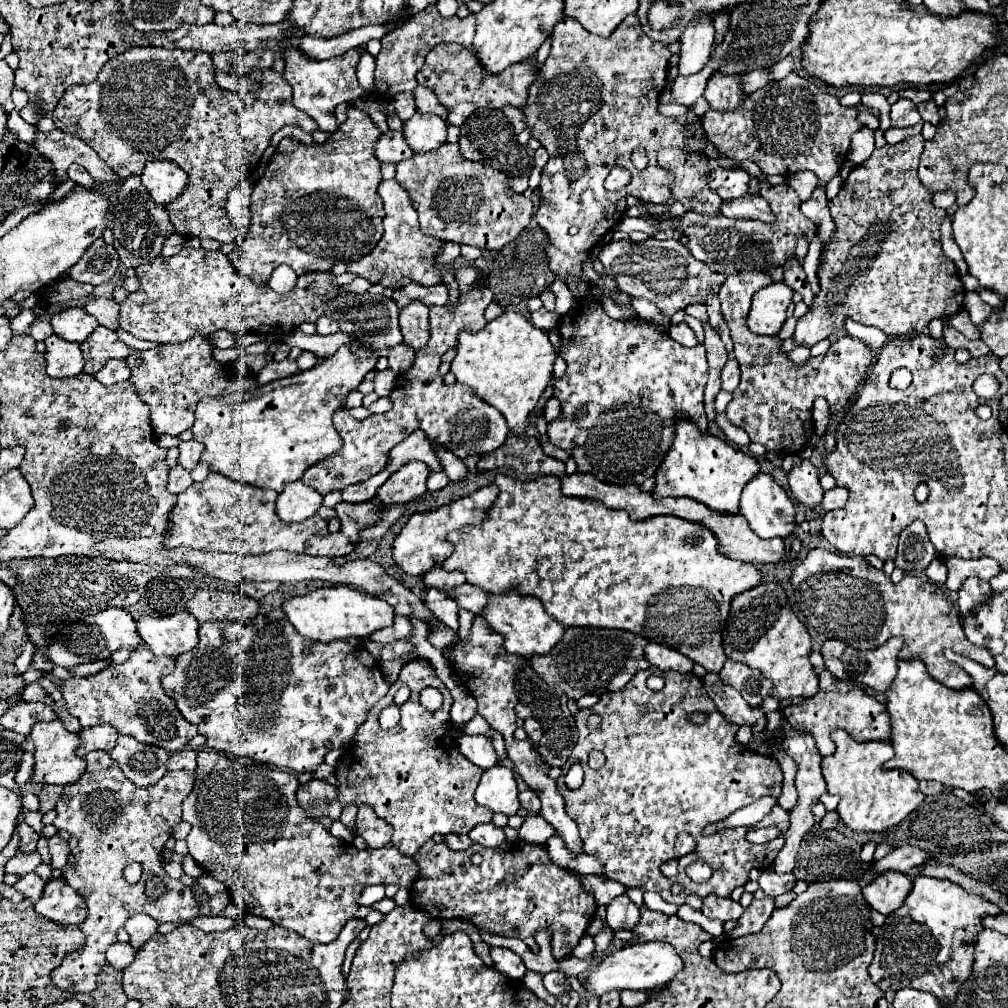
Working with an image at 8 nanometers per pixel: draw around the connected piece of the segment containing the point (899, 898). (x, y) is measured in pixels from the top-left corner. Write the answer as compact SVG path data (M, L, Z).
M886 871L880 877L876 877L876 881L866 885L862 893L872 909L876 909L882 915L888 915L894 909L902 907L906 893L910 893L910 885L912 881L904 873Z

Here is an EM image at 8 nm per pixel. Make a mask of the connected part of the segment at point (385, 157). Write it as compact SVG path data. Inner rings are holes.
M386 131L376 141L374 155L382 163L400 163L404 159L410 159L414 153L406 145L402 131Z

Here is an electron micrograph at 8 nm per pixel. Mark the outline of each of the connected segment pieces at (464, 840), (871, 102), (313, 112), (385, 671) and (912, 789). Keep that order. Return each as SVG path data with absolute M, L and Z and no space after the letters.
M446 835L446 845L450 849L468 849L472 841L468 835Z
M866 93L862 95L862 105L874 109L878 113L878 118L880 121L880 129L882 131L888 131L891 128L891 119L890 119L890 109L888 101L884 95L880 93Z
M284 49L282 59L286 63L284 79L292 87L292 103L304 111L308 117L312 117L318 123L318 129L326 133L334 133L338 129L334 109L340 103L356 101L358 97L364 95L364 89L360 87L356 79L356 65L360 59L360 49L350 49L344 55L338 55L330 61L310 61L300 49Z
M397 658L390 661L381 662L380 670L388 682L394 683L398 679L400 669L403 666L402 664L405 664L406 662L407 658Z
M836 729L832 733L832 741L836 743L836 751L830 757L822 759L822 775L826 779L828 793L840 795L836 811L848 829L884 831L888 827L898 825L924 801L924 793L918 789L918 781L914 779L914 775L902 769L882 769L884 761L894 757L890 741L858 743L852 741L842 729Z

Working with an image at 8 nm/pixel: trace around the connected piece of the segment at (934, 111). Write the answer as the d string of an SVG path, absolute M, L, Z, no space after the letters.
M926 101L926 103L920 103L918 105L918 111L922 115L922 119L926 123L932 123L932 125L938 125L940 123L940 115L938 115L938 107L934 101Z

